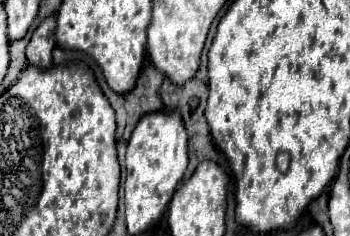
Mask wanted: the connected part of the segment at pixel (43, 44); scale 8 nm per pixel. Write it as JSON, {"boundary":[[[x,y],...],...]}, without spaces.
{"boundary":[[[48,16],[32,32],[32,38],[26,46],[28,64],[32,64],[36,68],[42,68],[42,70],[52,66],[52,50],[56,46],[54,28],[56,28],[56,16]]]}

